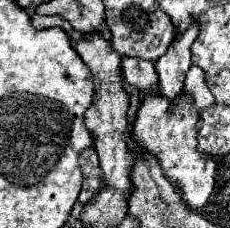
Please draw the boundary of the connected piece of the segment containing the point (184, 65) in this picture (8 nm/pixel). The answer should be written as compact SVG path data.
M191 23L181 35L175 35L165 55L159 61L155 61L161 93L171 101L183 91L183 81L191 67L191 45L197 33L199 33L197 23Z

